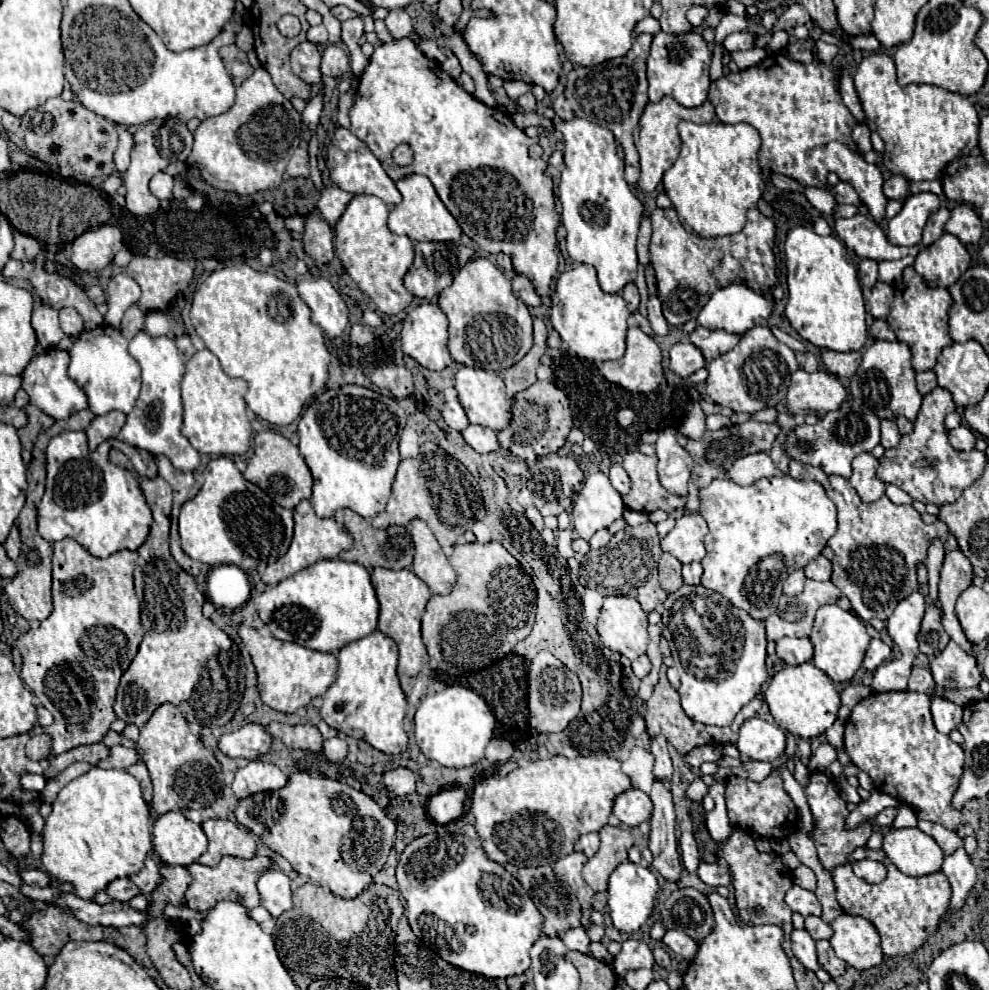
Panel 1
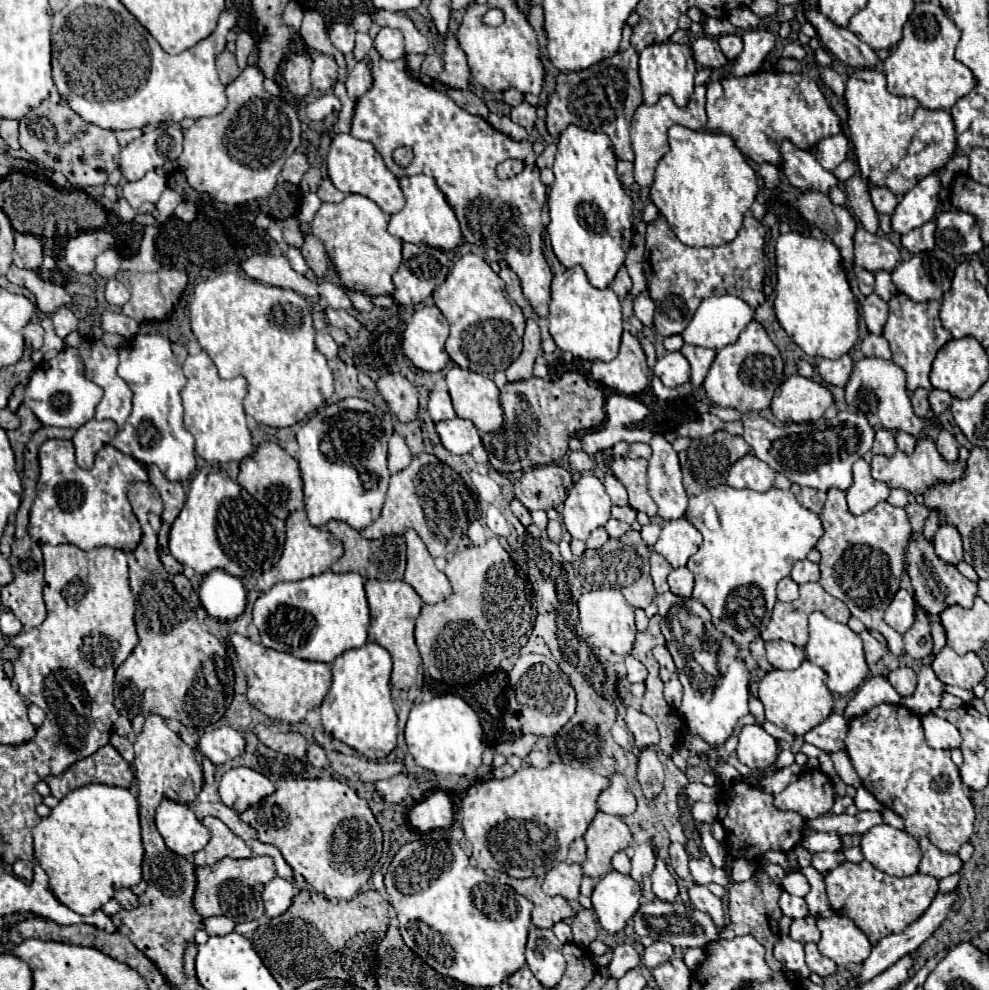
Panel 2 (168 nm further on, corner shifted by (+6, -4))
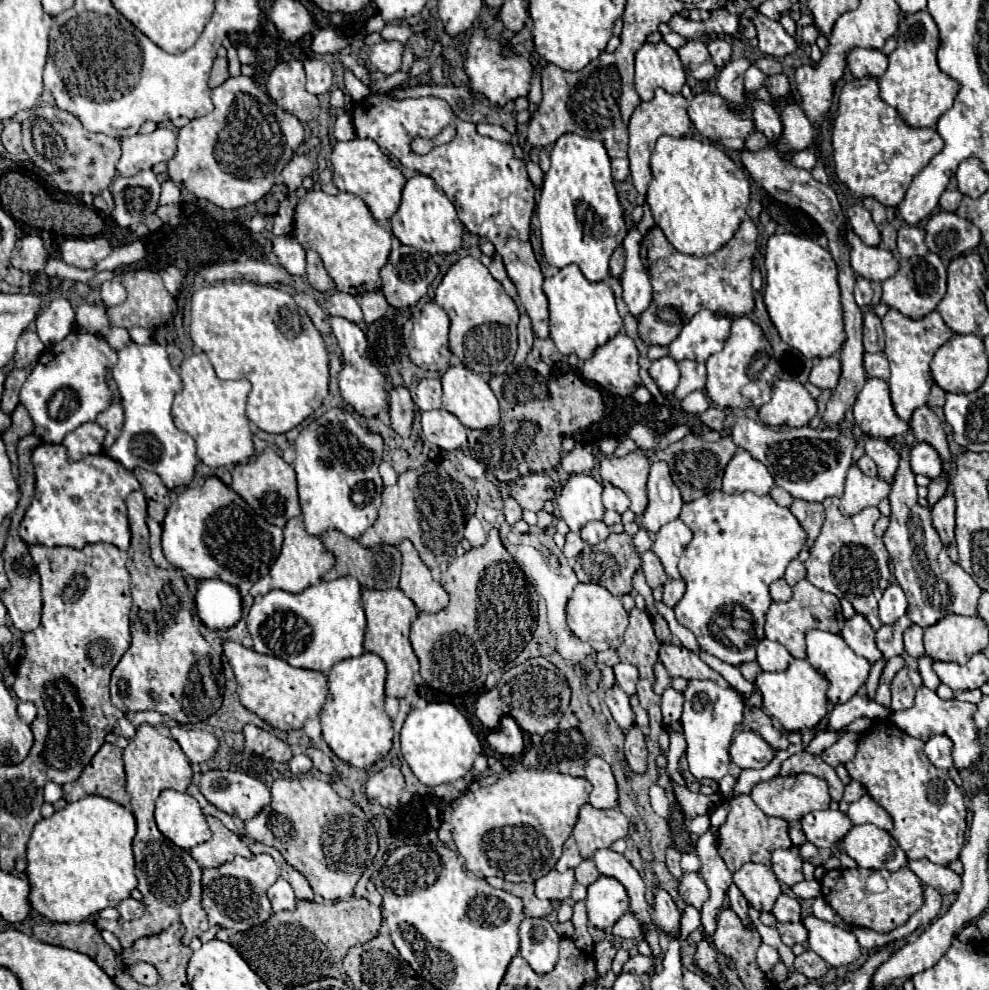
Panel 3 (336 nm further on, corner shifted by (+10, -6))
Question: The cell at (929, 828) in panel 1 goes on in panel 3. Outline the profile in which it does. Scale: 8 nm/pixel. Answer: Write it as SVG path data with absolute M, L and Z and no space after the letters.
M921 858L921 860L911 860L909 868L921 878L923 884L933 886L939 894L953 894L961 890L961 878L947 866L937 866Z

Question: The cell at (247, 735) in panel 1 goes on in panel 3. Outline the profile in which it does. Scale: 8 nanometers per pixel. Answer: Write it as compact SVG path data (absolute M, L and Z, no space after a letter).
M179 724L169 726L171 738L179 742L181 750L185 752L185 756L193 762L193 764L201 764L205 760L211 760L219 742L211 732L203 732L203 730L187 730L181 728Z

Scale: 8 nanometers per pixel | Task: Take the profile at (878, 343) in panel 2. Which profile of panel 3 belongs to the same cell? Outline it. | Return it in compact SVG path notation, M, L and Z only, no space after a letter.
M883 352L865 354L865 372L867 376L877 376L881 380L889 380L889 362Z

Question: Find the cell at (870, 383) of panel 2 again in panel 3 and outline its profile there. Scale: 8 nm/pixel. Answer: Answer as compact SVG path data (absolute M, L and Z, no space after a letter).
M867 378L853 406L853 414L855 414L855 424L867 436L889 440L909 430L909 424L901 422L895 416L889 398L889 386L885 380L879 378Z

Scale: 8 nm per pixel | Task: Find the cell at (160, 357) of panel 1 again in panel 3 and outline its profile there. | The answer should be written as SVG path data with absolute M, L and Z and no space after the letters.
M157 342L145 346L129 344L119 352L119 360L111 368L111 376L117 382L121 394L125 424L121 436L109 448L109 456L127 470L143 468L155 472L169 490L175 490L185 488L193 480L199 460L195 456L195 440L189 434L177 430L173 424L171 404L173 396L181 392L183 380L179 374L181 362L179 368L171 364L169 346L161 346Z

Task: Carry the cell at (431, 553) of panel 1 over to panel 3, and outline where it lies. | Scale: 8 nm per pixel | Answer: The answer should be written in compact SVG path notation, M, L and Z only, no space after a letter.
M409 540L399 544L399 552L403 554L403 570L399 588L405 596L413 600L413 604L427 614L439 612L447 604L447 592L439 582L433 580L429 568L419 558L417 550Z

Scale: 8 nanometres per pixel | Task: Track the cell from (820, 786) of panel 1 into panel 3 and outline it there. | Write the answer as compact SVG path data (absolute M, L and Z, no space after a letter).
M795 774L795 776L775 776L765 782L757 782L751 790L753 802L767 814L775 818L783 818L787 822L791 820L801 820L805 814L813 810L825 810L829 808L829 788L823 778L817 778L813 774Z

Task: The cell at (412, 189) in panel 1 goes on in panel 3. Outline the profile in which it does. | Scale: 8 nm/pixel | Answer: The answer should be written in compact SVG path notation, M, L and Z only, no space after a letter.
M415 174L407 180L401 206L391 218L391 228L405 246L413 246L429 254L451 254L463 244L463 224L455 206L445 196L445 192L425 174Z

